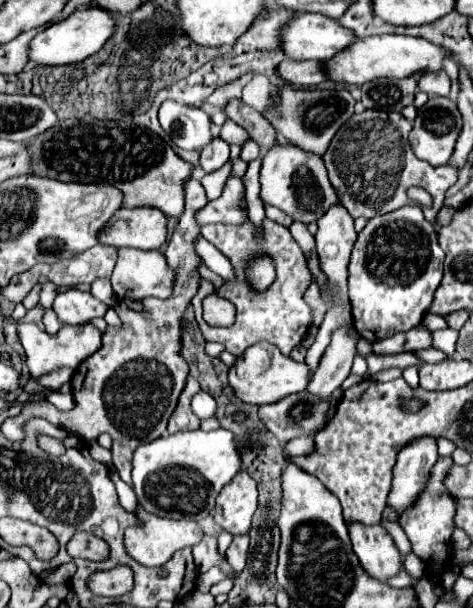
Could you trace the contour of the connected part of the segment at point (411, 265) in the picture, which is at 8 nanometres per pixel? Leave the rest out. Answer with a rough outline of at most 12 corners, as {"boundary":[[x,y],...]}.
{"boundary":[[419,206],[371,218],[349,264],[373,344],[423,320],[445,252]]}

